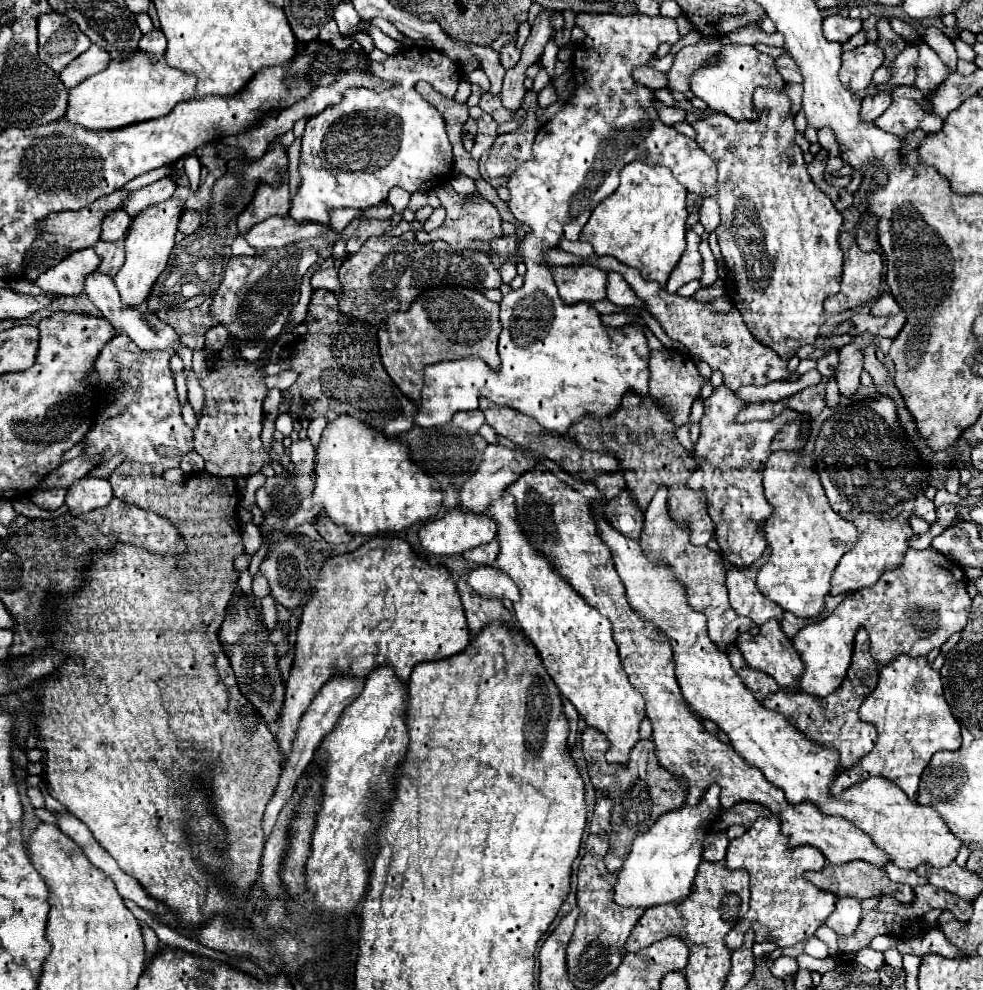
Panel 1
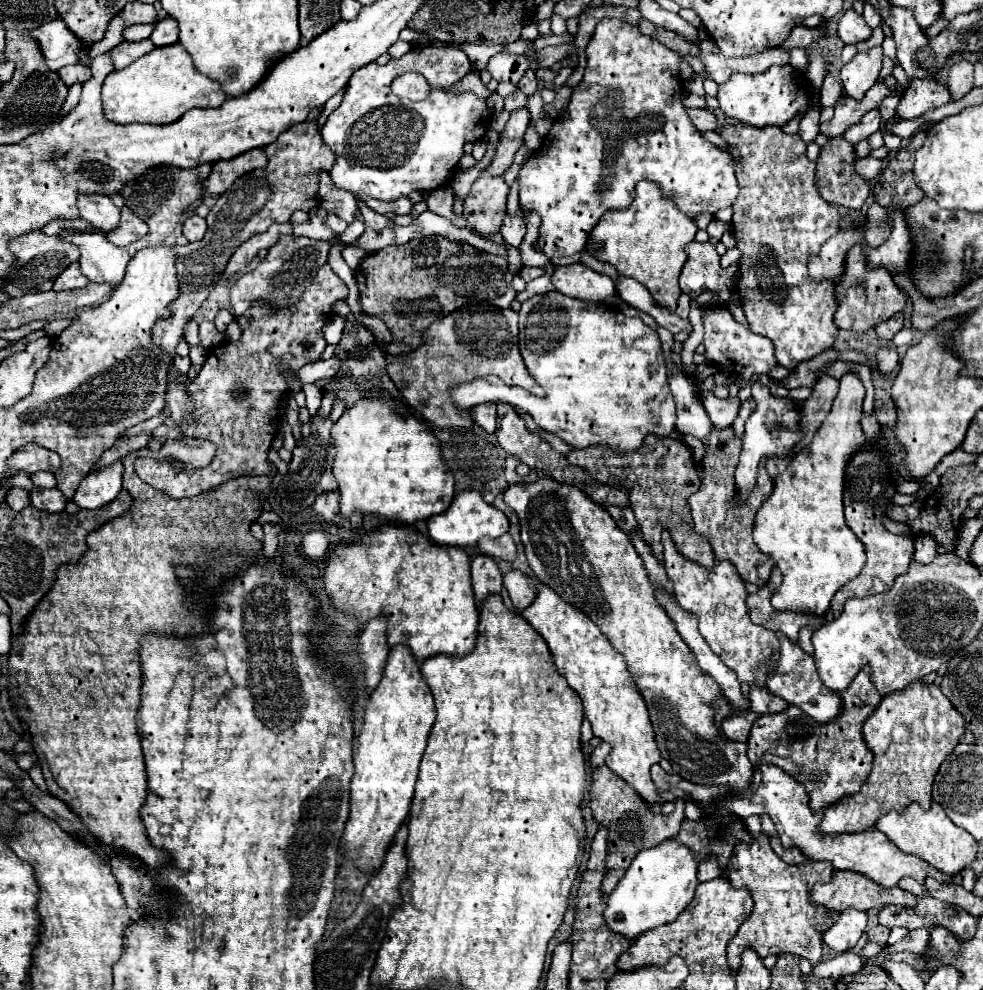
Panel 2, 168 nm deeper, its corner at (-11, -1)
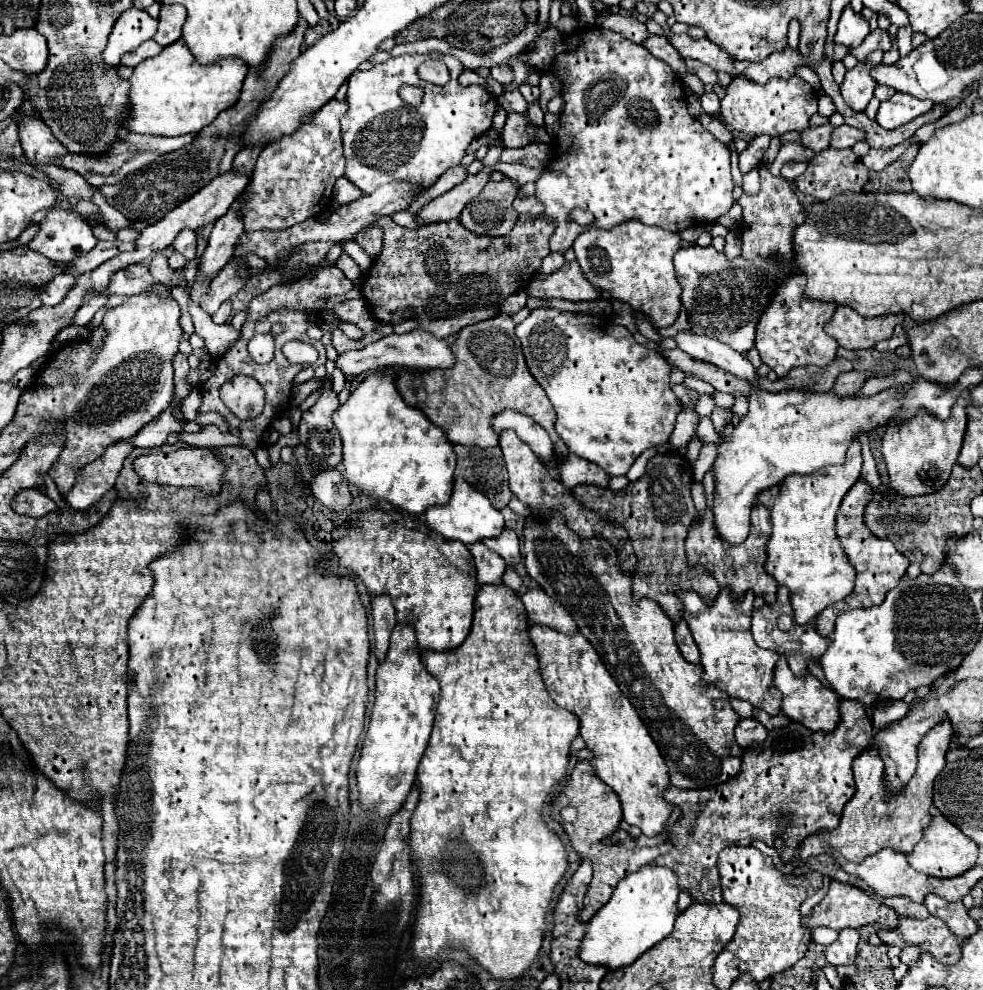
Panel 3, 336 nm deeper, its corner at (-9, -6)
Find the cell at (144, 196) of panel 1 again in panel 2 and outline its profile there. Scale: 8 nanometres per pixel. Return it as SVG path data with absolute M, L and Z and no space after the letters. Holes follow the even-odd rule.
M122 208L120 228L116 228L116 232L108 232L106 236L116 246L128 246L146 234L148 234L148 226L138 216L134 216L128 208Z

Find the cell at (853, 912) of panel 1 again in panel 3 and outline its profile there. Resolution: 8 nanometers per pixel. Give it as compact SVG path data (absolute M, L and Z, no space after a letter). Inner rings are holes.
M842 929L838 939L826 947L826 959L832 965L852 965L858 955L858 929Z

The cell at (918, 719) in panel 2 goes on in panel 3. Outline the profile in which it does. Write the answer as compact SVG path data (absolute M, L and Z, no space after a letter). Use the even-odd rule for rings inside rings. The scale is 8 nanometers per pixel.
M942 721L936 727L926 733L926 737L918 745L918 769L914 777L890 799L884 799L886 793L886 775L884 775L884 761L878 753L878 749L868 747L864 753L860 753L854 759L854 779L856 779L856 793L848 801L848 805L842 811L840 825L832 831L822 831L814 833L804 839L802 851L800 851L800 861L810 859L812 855L826 853L828 847L838 849L848 861L858 863L864 861L864 857L890 847L902 853L908 853L910 847L914 847L920 837L922 829L930 823L930 805L932 805L932 783L938 777L938 773L946 765L946 751L950 749L954 737L954 729L950 721Z

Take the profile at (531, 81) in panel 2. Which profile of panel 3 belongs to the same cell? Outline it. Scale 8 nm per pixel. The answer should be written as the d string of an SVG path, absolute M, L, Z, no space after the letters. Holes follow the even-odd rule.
M534 101L534 103L530 103L530 105L528 105L526 115L528 115L528 119L530 119L532 123L536 123L536 125L540 125L540 127L544 125L544 113L542 113L542 109L540 109L538 101Z

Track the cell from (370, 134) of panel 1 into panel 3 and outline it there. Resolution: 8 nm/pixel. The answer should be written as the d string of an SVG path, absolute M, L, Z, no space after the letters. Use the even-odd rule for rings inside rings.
M402 55L392 57L390 61L382 65L374 65L370 71L354 71L348 79L348 111L342 117L342 141L344 141L344 157L346 157L346 179L350 179L362 193L370 195L380 185L392 183L392 181L406 181L414 187L414 191L432 187L438 177L448 171L450 167L456 167L460 159L466 155L466 147L472 139L484 135L492 127L492 117L496 111L496 99L482 87L462 87L458 83L458 75L462 73L462 63L452 55ZM424 59L440 59L450 69L450 81L442 87L426 83L418 77L416 69ZM402 83L418 85L424 89L424 99L420 107L406 107L402 109L402 99L398 97L398 87Z

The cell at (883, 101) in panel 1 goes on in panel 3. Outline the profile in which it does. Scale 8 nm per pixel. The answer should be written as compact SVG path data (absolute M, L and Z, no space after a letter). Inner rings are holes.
M840 125L840 127L834 129L834 141L830 145L836 147L836 149L848 149L854 143L862 141L864 137L866 137L866 133L862 129L856 129L856 127L850 127L850 125Z

